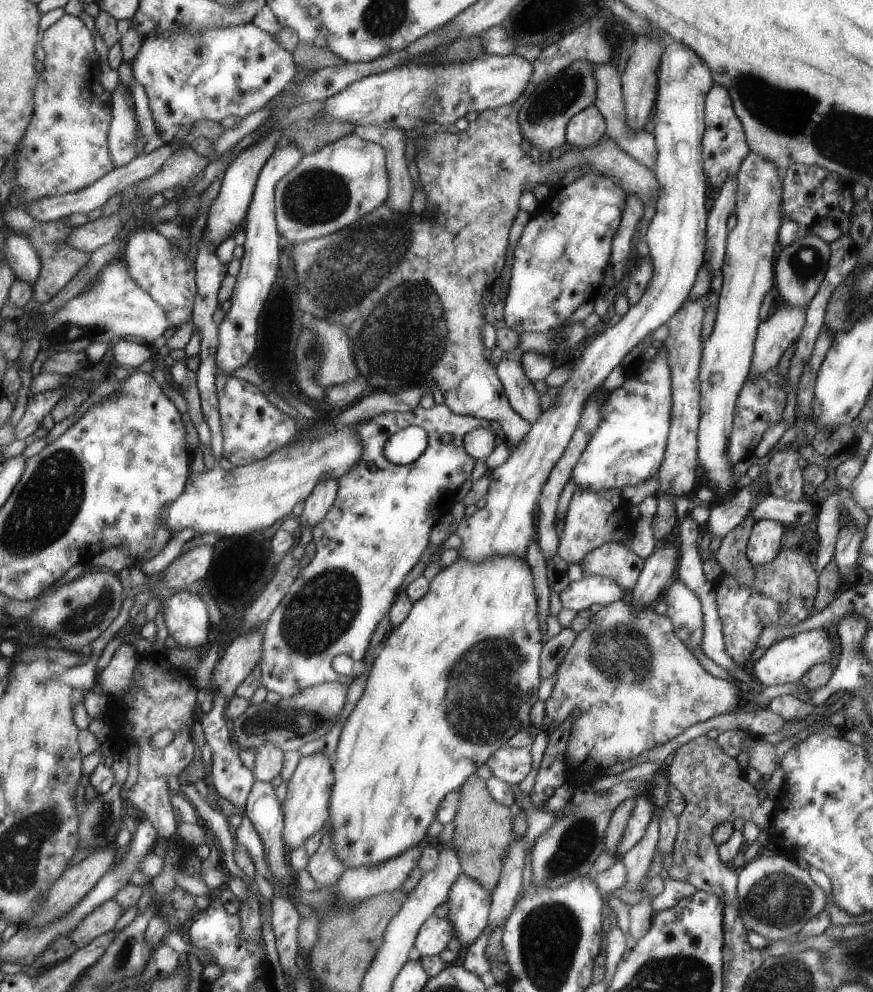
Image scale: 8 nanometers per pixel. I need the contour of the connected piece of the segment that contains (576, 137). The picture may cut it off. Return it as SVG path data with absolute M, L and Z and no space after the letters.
M591 104L569 120L566 137L569 147L591 147L606 132L605 119Z

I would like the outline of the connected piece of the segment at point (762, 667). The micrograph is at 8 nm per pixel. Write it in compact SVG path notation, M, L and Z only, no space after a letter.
M815 627L774 642L765 653L753 663L752 675L763 687L792 682L798 684L803 674L816 664L829 661L833 654L833 642L829 633L821 627Z

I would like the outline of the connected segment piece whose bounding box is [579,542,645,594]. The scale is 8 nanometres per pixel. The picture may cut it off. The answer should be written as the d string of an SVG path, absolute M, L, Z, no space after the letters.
M608 542L595 547L594 550L587 551L585 558L580 560L579 565L583 577L605 576L605 578L611 579L614 583L619 584L621 588L624 588L624 592L627 594L637 583L644 562L644 559L631 551L629 545L623 542Z

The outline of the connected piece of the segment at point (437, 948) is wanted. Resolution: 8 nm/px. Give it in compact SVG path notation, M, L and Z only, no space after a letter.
M428 916L419 927L414 940L414 950L419 956L435 956L445 949L447 942L451 940L453 932L447 919Z

